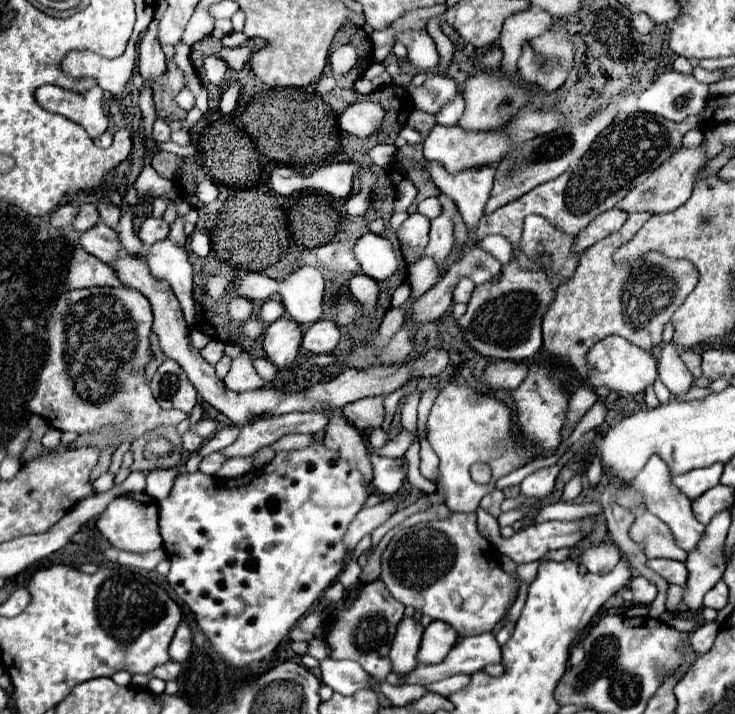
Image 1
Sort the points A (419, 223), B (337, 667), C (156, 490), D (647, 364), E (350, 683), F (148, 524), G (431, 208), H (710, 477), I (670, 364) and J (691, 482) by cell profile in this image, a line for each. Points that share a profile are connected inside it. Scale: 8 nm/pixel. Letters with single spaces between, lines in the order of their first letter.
A
B E
C
D
F
G
H J
I

